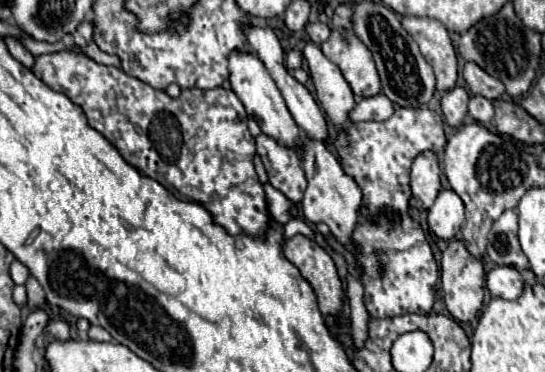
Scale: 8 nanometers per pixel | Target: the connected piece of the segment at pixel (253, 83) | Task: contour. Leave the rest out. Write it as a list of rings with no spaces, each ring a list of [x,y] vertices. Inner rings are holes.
[[[233,50],[233,54],[229,54],[229,82],[231,82],[231,90],[237,94],[237,98],[241,98],[247,114],[261,126],[261,130],[265,134],[269,134],[283,146],[297,148],[301,144],[301,138],[303,138],[301,130],[293,122],[293,116],[289,114],[279,88],[275,86],[265,64],[257,56],[253,56],[249,52]]]

